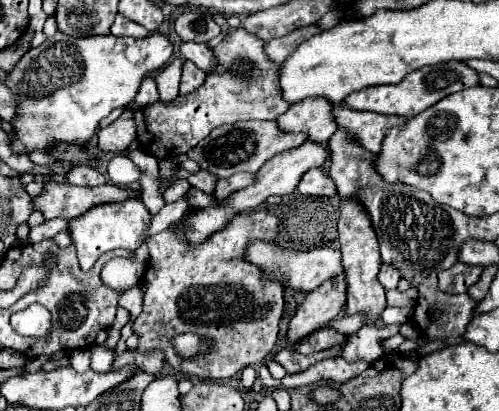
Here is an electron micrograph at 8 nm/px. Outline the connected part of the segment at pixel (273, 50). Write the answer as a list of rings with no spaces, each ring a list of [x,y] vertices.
[[[318,25],[300,27],[300,29],[288,33],[288,35],[284,35],[284,37],[280,37],[280,39],[268,41],[266,47],[264,47],[264,51],[266,51],[266,55],[270,55],[272,61],[284,63],[284,59],[286,59],[288,55],[292,55],[292,51],[296,51],[296,47],[298,47],[300,43],[304,43],[306,39],[310,39],[312,35],[318,35],[318,33],[322,33],[322,29],[320,29]]]

